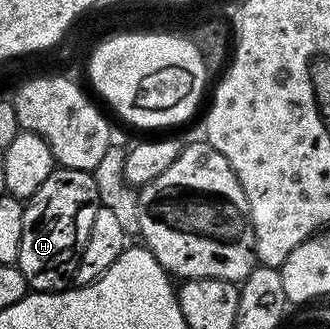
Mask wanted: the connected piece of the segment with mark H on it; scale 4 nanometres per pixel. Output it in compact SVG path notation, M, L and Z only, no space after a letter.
M56 167L51 170L49 179L45 179L45 183L37 187L35 194L26 198L23 206L25 224L21 230L21 255L17 267L21 275L25 275L28 290L36 293L58 293L68 288L69 282L74 278L81 251L85 251L85 239L89 239L93 219L97 216L101 204L95 176L94 172L85 169Z

